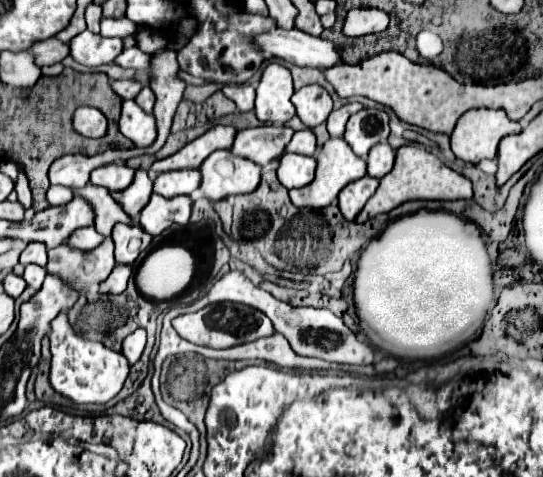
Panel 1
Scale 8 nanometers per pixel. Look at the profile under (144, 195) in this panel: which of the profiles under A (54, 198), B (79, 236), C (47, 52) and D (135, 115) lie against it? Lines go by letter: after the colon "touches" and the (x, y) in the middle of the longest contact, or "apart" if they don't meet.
A: apart
B: apart
C: apart
D: apart

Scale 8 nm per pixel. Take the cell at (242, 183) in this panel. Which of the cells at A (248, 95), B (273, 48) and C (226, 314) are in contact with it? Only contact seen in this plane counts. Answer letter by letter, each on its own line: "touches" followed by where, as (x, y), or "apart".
A: apart
B: apart
C: apart

